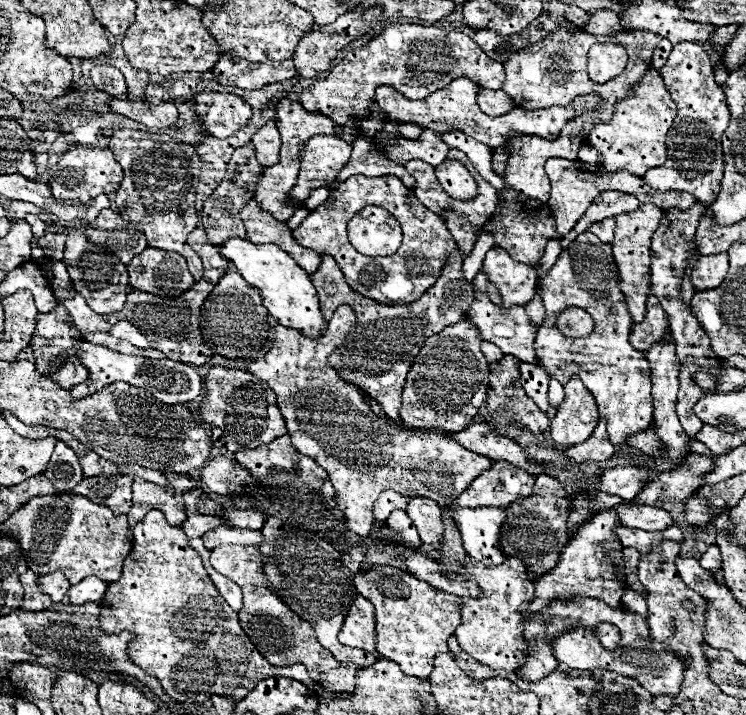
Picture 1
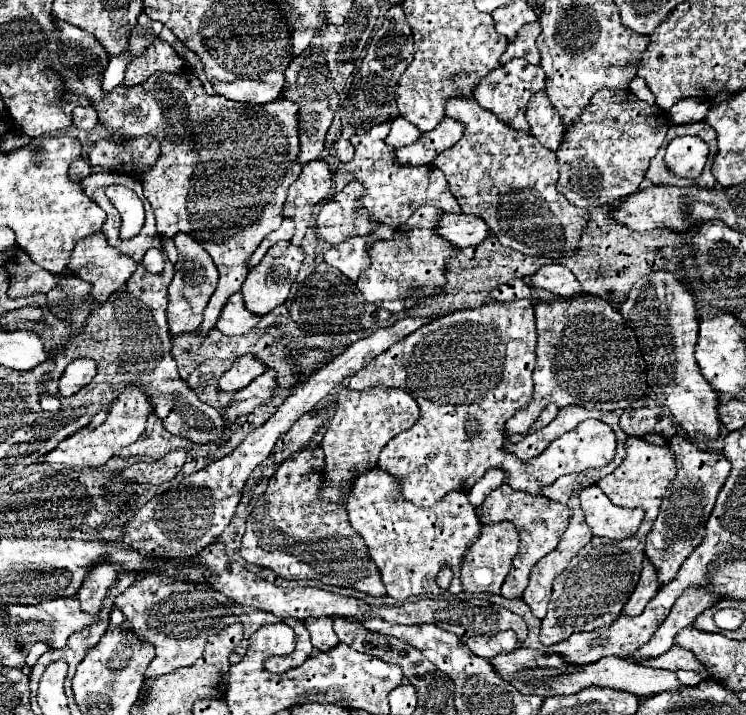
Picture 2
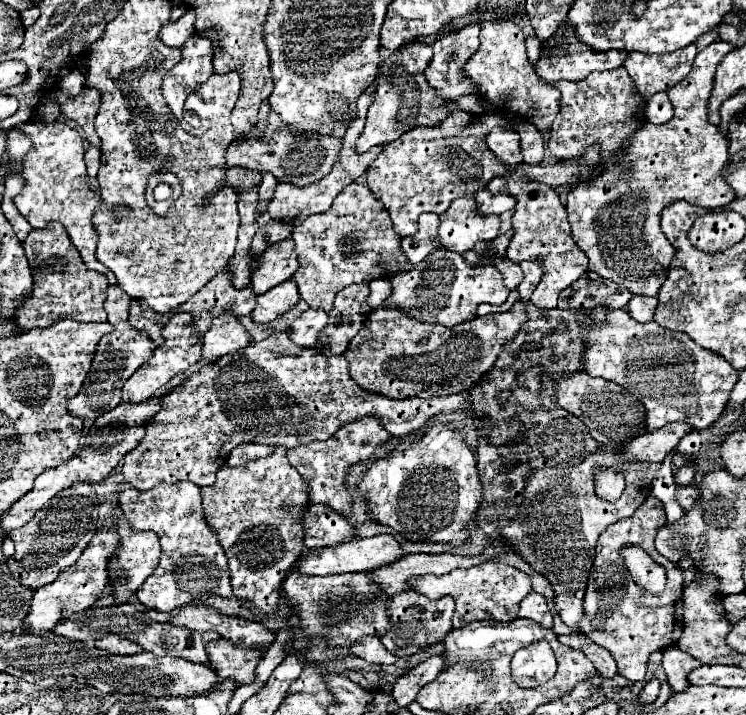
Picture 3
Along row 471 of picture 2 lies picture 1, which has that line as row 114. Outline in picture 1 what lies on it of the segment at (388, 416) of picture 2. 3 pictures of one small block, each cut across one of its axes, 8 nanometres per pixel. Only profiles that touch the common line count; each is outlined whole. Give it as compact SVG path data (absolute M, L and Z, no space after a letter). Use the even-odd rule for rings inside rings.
M392 24L366 46L346 52L344 60L332 68L328 78L314 82L314 86L302 92L300 102L308 112L322 112L338 126L354 124L360 128L362 118L374 102L376 86L392 86L408 98L422 100L460 76L468 76L480 88L498 90L504 84L504 66L488 58L462 32L418 24Z

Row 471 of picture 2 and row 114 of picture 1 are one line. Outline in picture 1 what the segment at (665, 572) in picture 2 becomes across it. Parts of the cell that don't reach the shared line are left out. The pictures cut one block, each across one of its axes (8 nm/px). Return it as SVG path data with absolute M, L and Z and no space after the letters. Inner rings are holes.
M694 42L676 44L662 68L666 90L674 96L678 116L666 136L668 160L664 162L664 182L654 182L658 190L682 190L698 196L698 202L710 206L720 192L722 180L722 134L728 128L730 112L722 88L714 82L714 68L708 52Z

